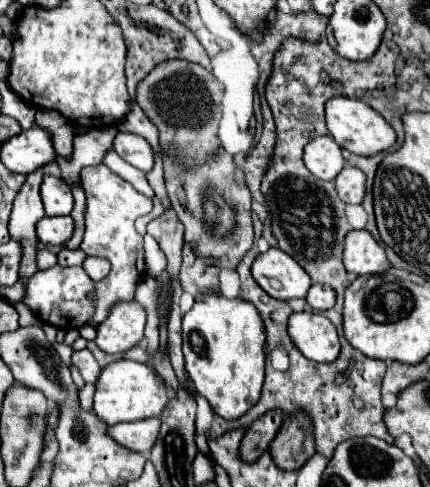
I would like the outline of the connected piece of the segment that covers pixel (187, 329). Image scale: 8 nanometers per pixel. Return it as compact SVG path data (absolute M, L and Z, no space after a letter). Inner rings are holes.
M204 294L204 302L196 302L194 308L182 318L182 338L186 374L192 380L196 392L204 396L212 410L224 420L242 418L260 400L260 390L264 382L266 334L258 310L250 302L244 302L240 298L228 300L220 294Z

